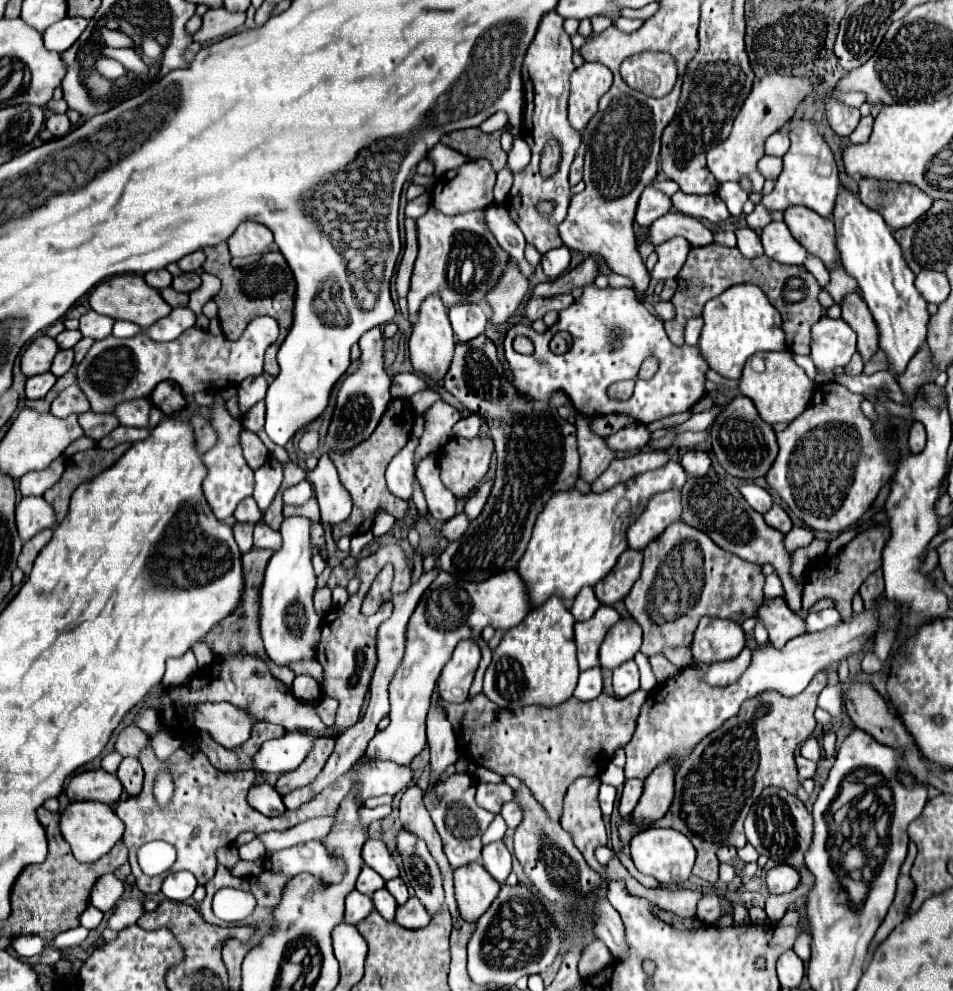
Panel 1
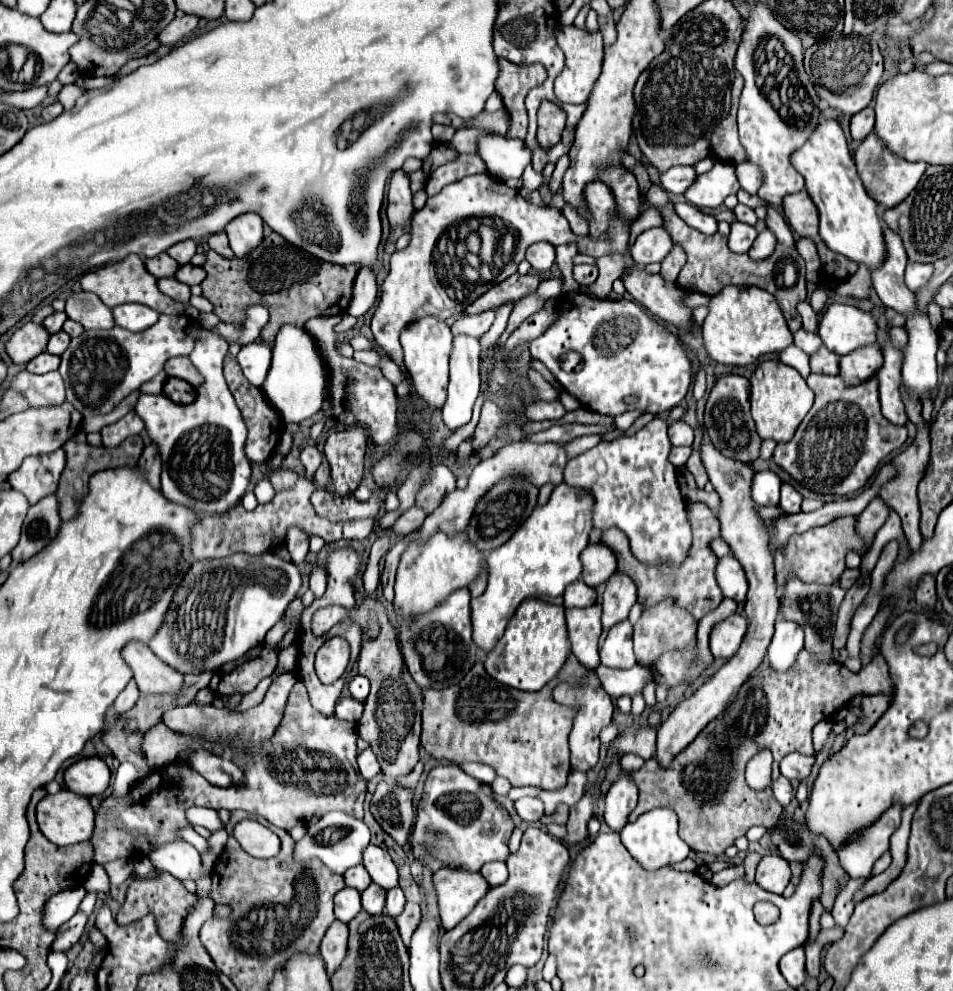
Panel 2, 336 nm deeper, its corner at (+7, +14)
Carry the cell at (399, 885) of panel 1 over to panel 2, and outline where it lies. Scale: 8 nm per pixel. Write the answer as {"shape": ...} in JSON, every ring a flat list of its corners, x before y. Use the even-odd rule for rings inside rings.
{"shape":[[396,886,396,888,390,888,388,890,388,896,386,896,386,912,392,916,392,918,396,918,402,910,404,910,404,894,402,894,402,890,400,890,400,886]]}

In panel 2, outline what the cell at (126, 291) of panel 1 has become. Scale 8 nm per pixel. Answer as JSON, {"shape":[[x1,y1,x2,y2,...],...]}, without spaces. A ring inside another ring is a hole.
{"shape":[[134,254,126,256,126,258,120,260,120,262,106,264,106,266,102,266,102,268,94,268,94,270,86,272,86,274,80,278,80,284,82,284,82,290,98,294,100,300,102,300,108,308,114,308,114,306,120,306,120,304,126,304,126,302,138,302,138,304,146,304,146,306,158,310,160,314,182,314,182,312,186,312,186,304,176,302,176,300,164,296,164,294,158,290,156,278,150,276,150,272,146,272,142,258,140,258,140,256,134,256]]}

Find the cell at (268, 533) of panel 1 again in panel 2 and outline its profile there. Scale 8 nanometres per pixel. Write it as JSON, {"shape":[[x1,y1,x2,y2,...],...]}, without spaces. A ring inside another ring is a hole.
{"shape":[[288,528,286,538,284,538,284,546,288,548,294,564,300,564,306,558,306,554,308,554,308,538,310,536,306,532,300,532,300,528]]}

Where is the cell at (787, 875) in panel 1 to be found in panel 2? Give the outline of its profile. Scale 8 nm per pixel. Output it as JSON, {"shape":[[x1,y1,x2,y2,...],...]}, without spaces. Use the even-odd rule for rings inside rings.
{"shape":[[778,854,764,856,756,868,756,882,768,892,782,894,790,882,788,862]]}

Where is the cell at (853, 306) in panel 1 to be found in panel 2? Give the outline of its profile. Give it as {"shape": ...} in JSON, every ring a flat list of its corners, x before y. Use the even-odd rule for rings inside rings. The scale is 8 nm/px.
{"shape":[[878,342,862,346,846,356,840,356,840,376,846,384,860,384,876,376,882,360,882,348]]}

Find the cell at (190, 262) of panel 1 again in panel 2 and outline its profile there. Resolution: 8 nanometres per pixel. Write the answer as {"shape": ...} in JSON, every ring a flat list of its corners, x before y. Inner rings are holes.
{"shape":[[186,240,186,242,178,242,174,244,168,254,178,262,178,264,186,264,190,262,190,258,196,254,196,242,194,240]]}

